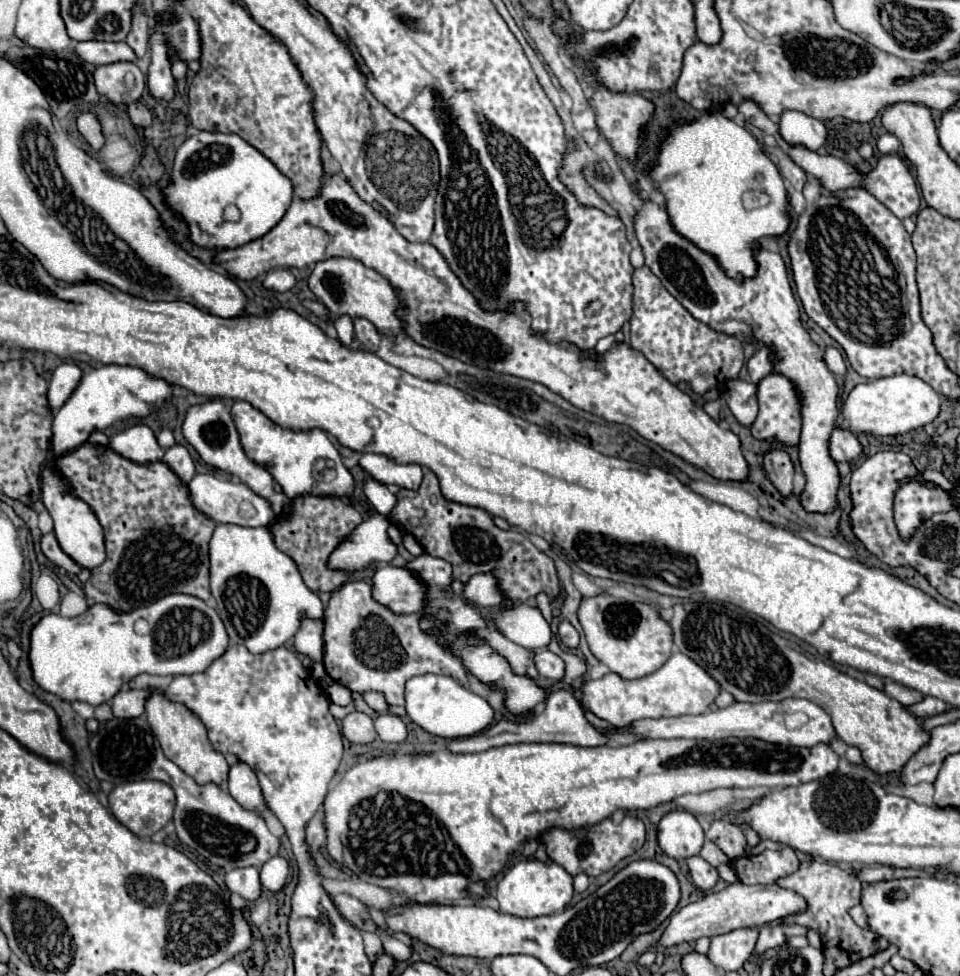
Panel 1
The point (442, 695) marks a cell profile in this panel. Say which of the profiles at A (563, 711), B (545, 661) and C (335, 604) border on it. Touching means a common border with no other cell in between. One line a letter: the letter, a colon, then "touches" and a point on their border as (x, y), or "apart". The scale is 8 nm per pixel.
A: touches (471, 735)
B: apart
C: touches (431, 673)

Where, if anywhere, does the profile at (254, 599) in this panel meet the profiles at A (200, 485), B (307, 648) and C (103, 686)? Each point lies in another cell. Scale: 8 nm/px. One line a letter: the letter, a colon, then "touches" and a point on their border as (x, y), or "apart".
A: touches (242, 525)
B: touches (302, 622)
C: touches (222, 623)

